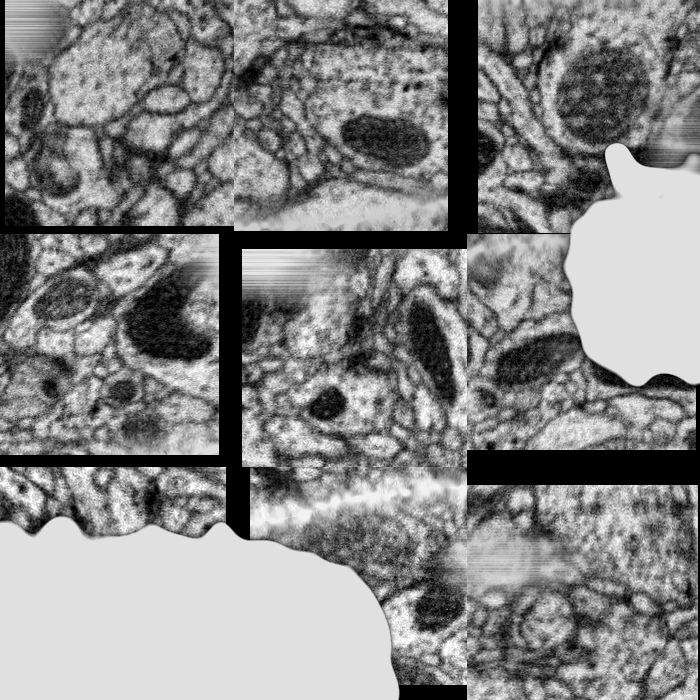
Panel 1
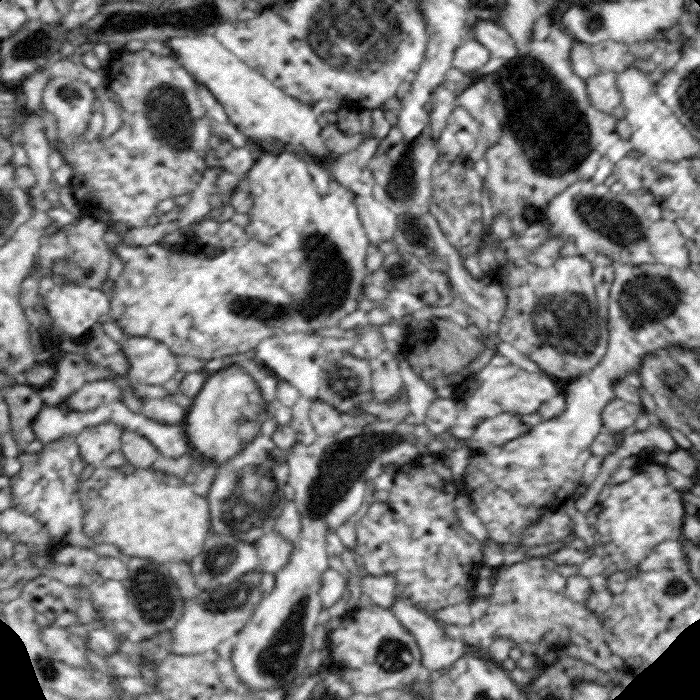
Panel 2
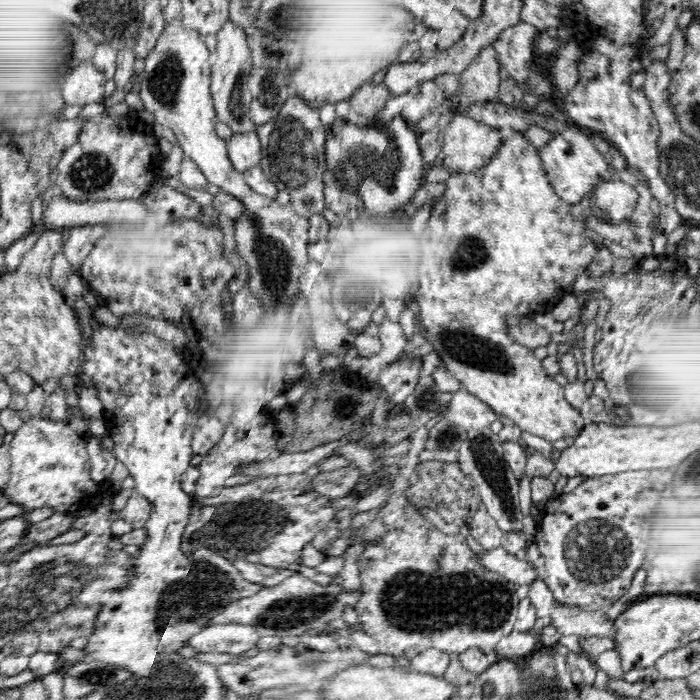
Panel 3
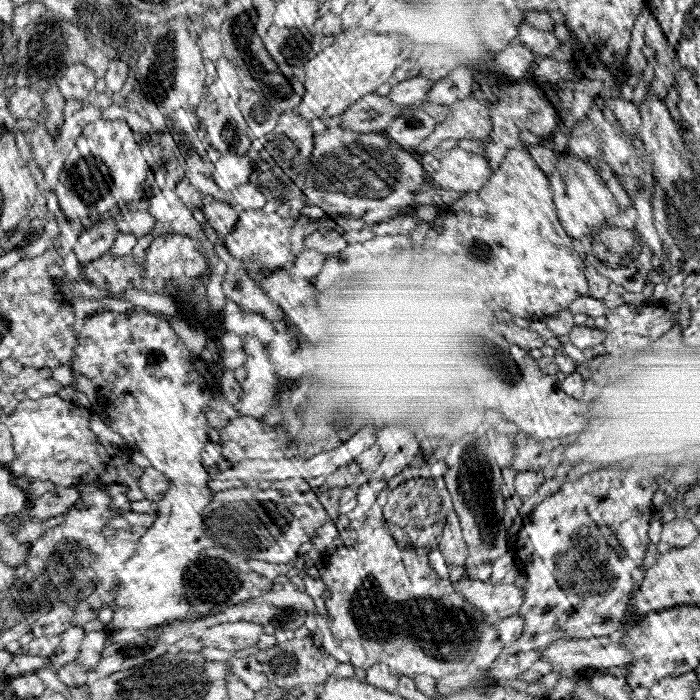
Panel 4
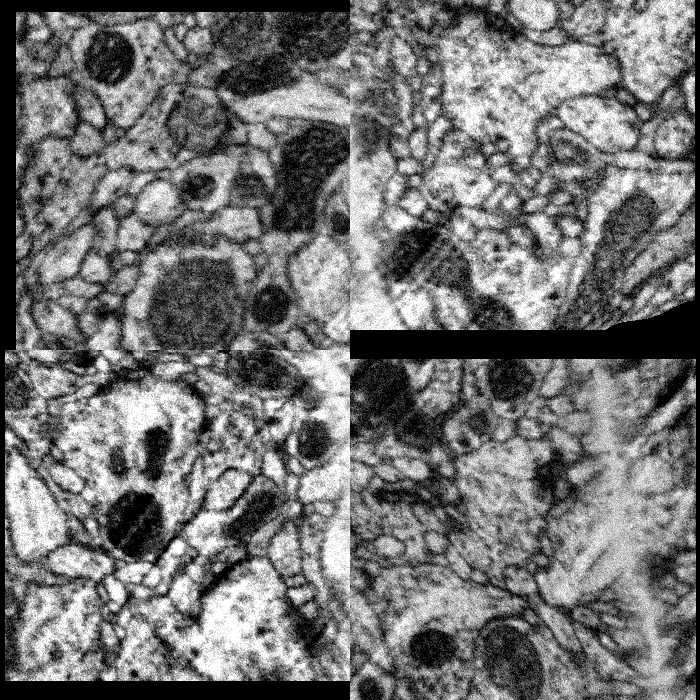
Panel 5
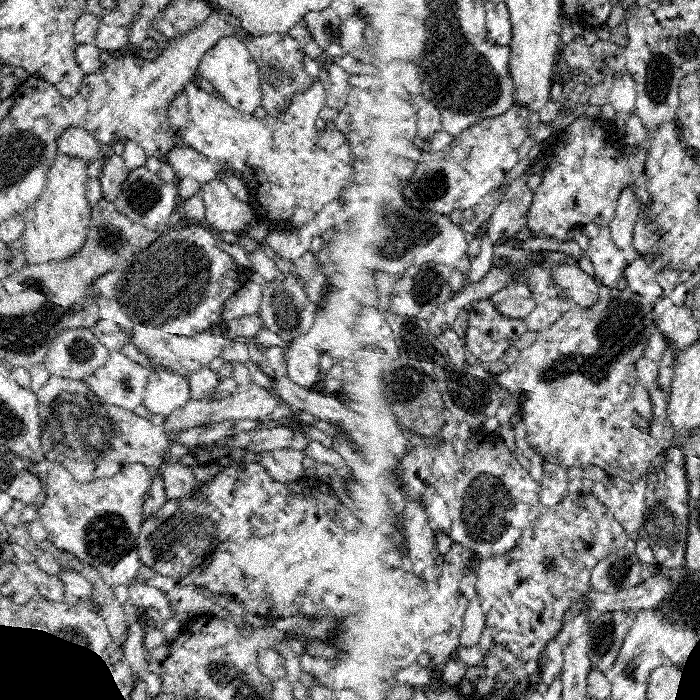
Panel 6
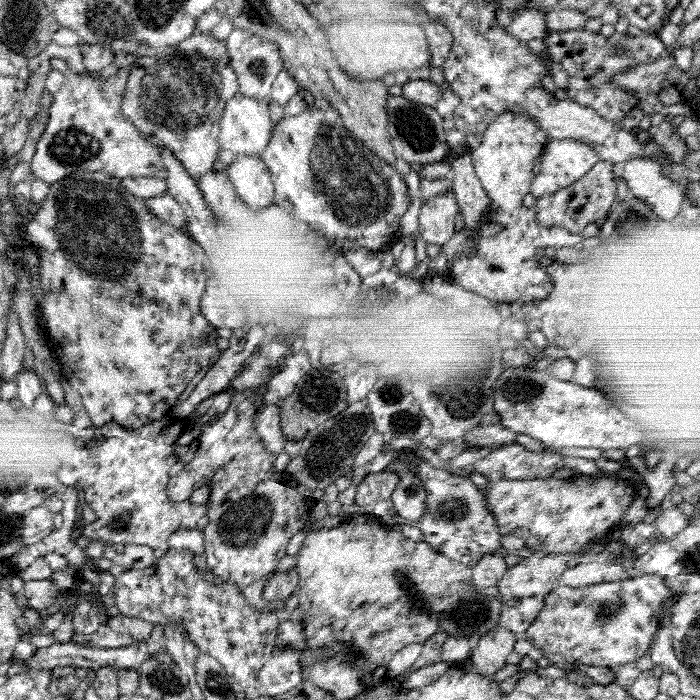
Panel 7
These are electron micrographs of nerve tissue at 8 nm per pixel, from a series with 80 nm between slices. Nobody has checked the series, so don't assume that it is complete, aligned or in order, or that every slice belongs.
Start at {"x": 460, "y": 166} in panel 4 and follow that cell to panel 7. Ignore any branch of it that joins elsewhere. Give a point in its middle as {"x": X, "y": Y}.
{"x": 436, "y": 223}

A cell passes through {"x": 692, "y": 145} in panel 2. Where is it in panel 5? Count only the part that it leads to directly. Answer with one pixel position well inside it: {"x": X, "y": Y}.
{"x": 39, "y": 527}

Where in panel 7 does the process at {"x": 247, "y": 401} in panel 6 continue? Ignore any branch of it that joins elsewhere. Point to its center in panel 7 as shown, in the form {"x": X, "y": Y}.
{"x": 219, "y": 193}

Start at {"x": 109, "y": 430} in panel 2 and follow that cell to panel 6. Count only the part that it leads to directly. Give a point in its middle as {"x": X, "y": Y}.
{"x": 78, "y": 141}

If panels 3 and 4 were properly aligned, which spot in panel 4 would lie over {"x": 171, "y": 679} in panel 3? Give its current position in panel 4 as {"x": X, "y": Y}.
{"x": 187, "y": 675}

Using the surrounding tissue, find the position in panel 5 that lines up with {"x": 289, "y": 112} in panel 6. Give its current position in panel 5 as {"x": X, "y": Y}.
{"x": 536, "y": 128}

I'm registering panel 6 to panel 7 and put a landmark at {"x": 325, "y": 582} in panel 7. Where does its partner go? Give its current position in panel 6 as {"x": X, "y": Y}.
{"x": 564, "y": 441}

